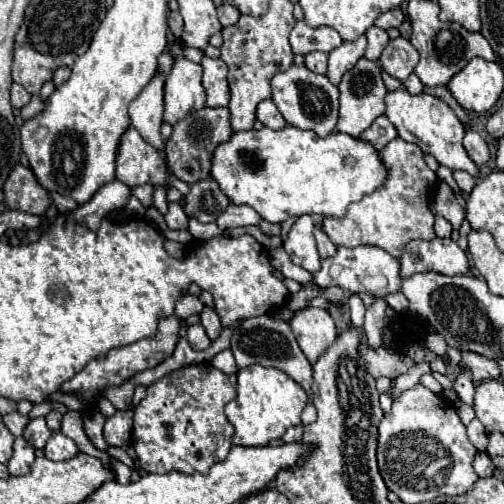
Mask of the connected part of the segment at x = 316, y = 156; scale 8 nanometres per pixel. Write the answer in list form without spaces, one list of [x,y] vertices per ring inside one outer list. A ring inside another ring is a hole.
[[[286,125],[280,131],[262,127],[260,131],[238,131],[232,133],[230,141],[220,143],[212,155],[210,177],[220,185],[222,193],[234,205],[250,205],[262,219],[270,223],[284,223],[290,217],[300,215],[322,215],[322,217],[342,217],[350,203],[360,201],[364,195],[372,193],[384,183],[386,169],[380,161],[378,151],[370,143],[348,137],[344,133],[332,133],[328,137],[318,137],[312,131],[302,131]]]

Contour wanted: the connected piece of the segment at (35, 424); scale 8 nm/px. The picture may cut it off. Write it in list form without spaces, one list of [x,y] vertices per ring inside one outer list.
[[[36,417],[36,419],[30,419],[30,423],[26,425],[22,437],[24,437],[32,447],[44,449],[46,441],[52,437],[52,431],[48,429],[44,417]]]

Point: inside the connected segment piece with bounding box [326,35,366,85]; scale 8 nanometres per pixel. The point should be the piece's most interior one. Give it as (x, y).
(343, 58)

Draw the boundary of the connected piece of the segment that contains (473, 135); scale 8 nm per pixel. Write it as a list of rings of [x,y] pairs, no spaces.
[[[466,131],[466,137],[464,137],[464,149],[468,153],[468,157],[478,165],[486,165],[486,161],[490,159],[490,151],[488,151],[488,145],[486,141],[476,133],[476,131]]]

